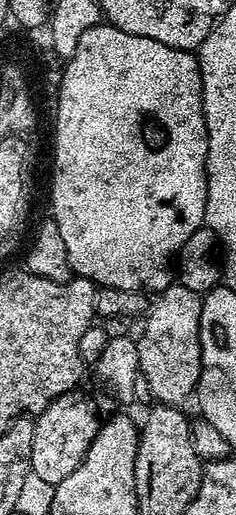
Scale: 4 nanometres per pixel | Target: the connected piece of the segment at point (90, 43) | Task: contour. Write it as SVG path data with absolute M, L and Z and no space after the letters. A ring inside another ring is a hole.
M99 22L93 28L88 29L81 36L72 57L66 60L64 64L64 77L60 94L55 101L56 104L56 165L52 168L52 212L51 219L58 222L58 230L62 230L62 239L66 242L66 252L70 254L72 271L77 277L92 281L97 286L106 288L117 288L118 290L140 290L145 294L159 294L173 283L174 280L174 258L179 257L182 246L186 246L186 238L194 234L206 220L206 194L208 193L208 134L207 122L204 117L204 86L203 78L200 77L199 59L187 48L175 48L166 46L162 42L154 42L154 38L142 38L138 34L130 34L121 28L115 28L114 25L107 22Z

